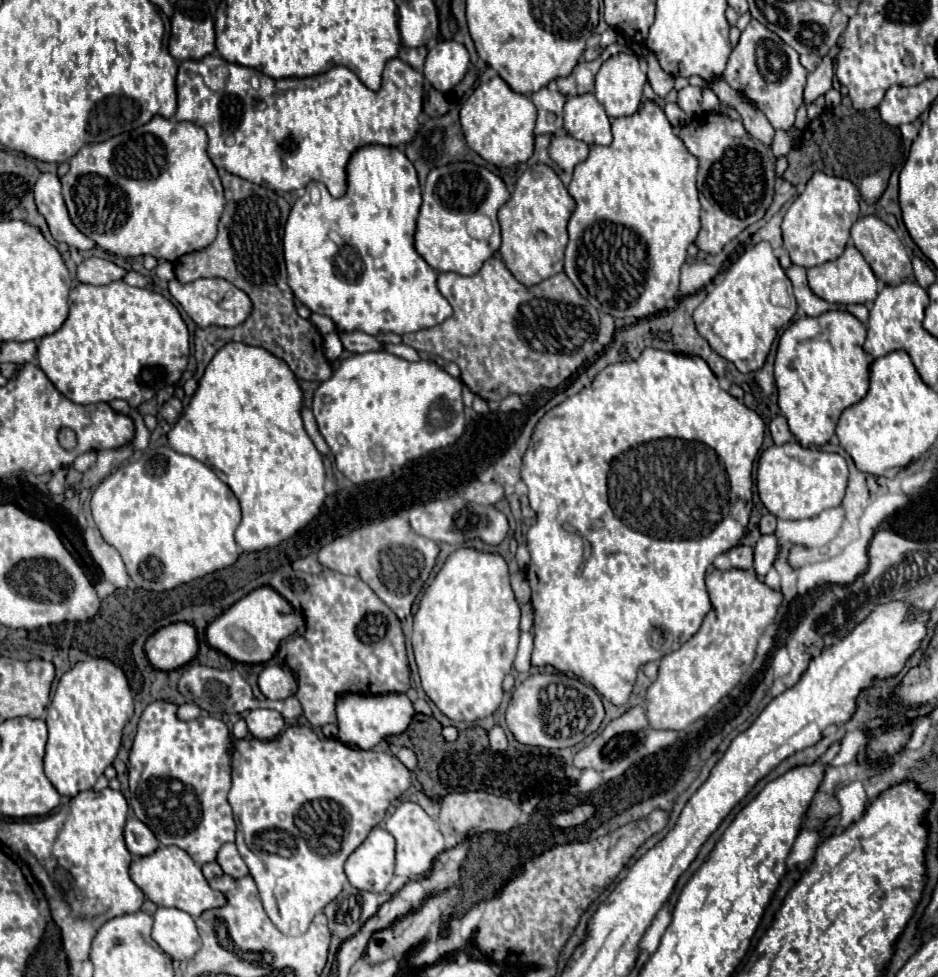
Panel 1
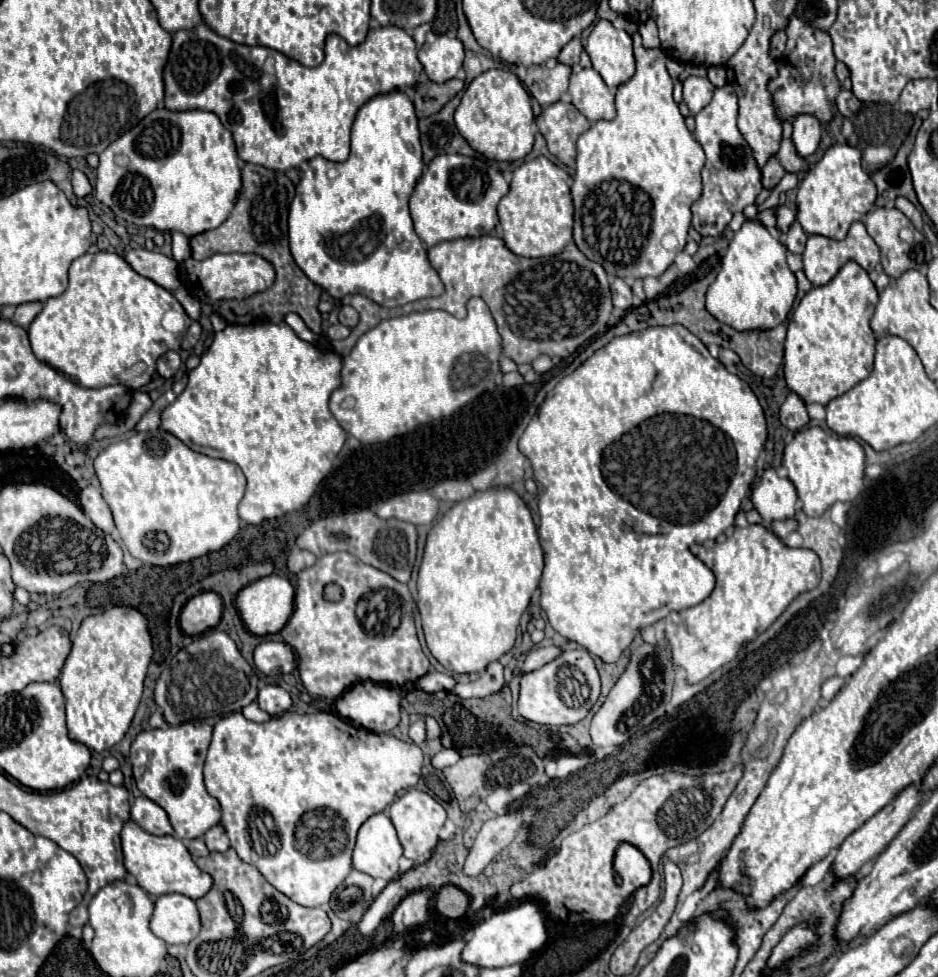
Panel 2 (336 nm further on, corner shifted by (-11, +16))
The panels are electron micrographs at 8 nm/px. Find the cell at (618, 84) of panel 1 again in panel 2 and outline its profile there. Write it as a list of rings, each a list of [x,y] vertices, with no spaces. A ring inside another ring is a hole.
[[[599,20],[597,26],[593,28],[593,32],[587,38],[587,46],[585,50],[591,56],[593,68],[601,74],[601,78],[605,80],[605,84],[609,88],[617,88],[625,82],[629,82],[635,74],[635,56],[633,56],[633,40],[625,30],[617,30],[613,28],[613,24],[609,20]]]

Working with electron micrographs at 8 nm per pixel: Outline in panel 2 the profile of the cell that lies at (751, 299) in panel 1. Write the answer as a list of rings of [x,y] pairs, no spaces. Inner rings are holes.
[[[745,222],[729,242],[721,272],[707,290],[705,308],[709,314],[737,332],[771,330],[779,326],[797,298],[797,280],[787,264],[785,252],[785,246],[761,224]]]

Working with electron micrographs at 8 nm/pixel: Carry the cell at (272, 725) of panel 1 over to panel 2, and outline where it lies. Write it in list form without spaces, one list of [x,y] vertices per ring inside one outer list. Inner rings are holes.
[[[263,686],[259,690],[257,704],[261,710],[265,710],[269,716],[281,716],[291,708],[291,696],[279,686]]]

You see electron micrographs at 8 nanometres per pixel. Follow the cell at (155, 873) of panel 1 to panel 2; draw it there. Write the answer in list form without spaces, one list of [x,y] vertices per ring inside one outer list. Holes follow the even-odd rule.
[[[129,820],[123,826],[121,842],[123,842],[125,868],[131,876],[137,878],[137,884],[145,892],[155,894],[155,896],[179,892],[179,894],[185,894],[193,900],[199,900],[211,890],[213,878],[207,872],[203,872],[201,868],[197,868],[189,850],[185,848],[185,844],[179,838],[175,838],[175,836],[153,836]]]

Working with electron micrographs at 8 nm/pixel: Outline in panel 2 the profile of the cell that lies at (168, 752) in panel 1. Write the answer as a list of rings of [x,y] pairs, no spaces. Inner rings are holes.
[[[183,722],[165,730],[143,730],[131,744],[131,764],[137,788],[155,804],[159,804],[175,830],[175,838],[201,838],[221,820],[219,802],[207,792],[203,782],[203,762],[211,742],[213,726],[205,722]]]

